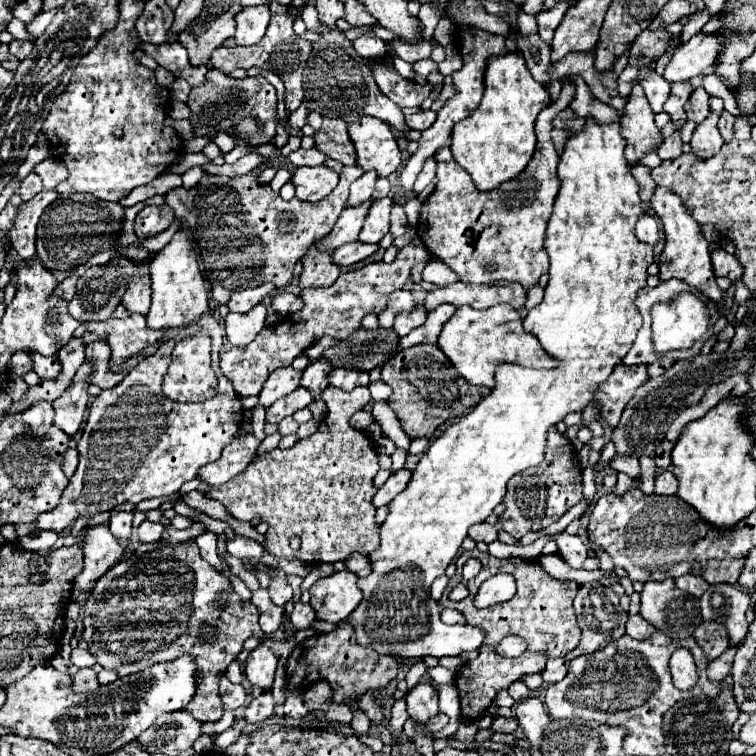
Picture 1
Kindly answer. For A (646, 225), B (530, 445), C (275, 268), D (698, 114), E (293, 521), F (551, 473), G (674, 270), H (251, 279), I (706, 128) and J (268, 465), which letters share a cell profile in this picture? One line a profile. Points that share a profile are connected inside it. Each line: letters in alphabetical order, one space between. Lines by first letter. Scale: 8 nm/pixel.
A
B
C H
D
E J
F
G
I

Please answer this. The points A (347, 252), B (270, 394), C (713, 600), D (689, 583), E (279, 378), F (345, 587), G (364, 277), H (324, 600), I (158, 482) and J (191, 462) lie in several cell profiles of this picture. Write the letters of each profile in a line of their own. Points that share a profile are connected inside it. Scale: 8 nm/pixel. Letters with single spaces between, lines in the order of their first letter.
A
B E
C
D
F H
G
I J

